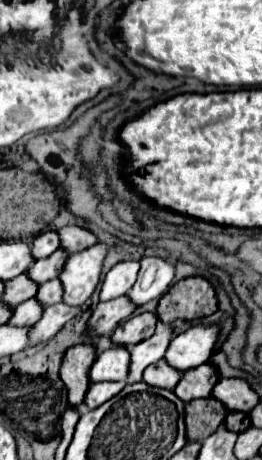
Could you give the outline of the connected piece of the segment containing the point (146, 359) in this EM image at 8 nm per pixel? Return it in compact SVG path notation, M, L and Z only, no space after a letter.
M168 324L164 326L164 330L156 332L154 336L150 336L148 340L136 344L130 352L132 352L132 372L130 372L130 382L142 380L142 372L146 366L158 362L164 358L164 352L168 350L168 344L174 336L174 326Z

